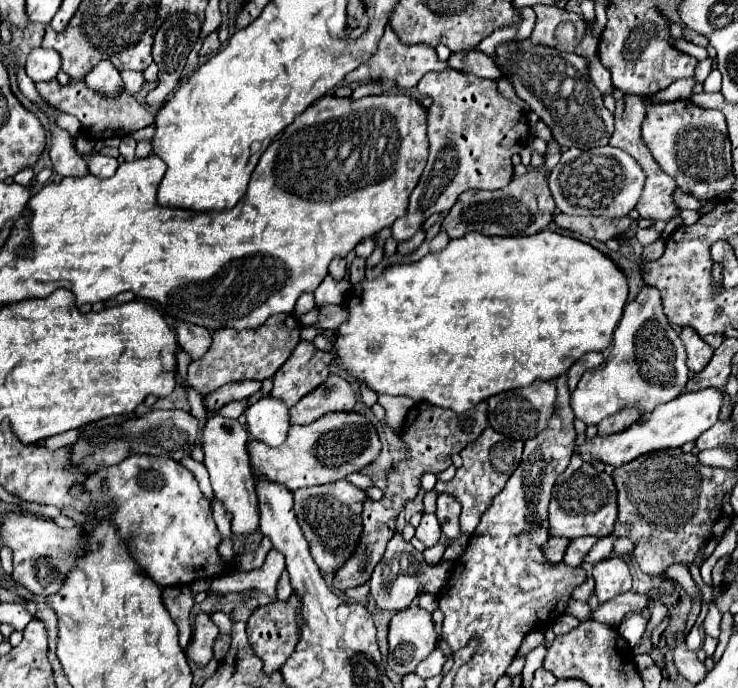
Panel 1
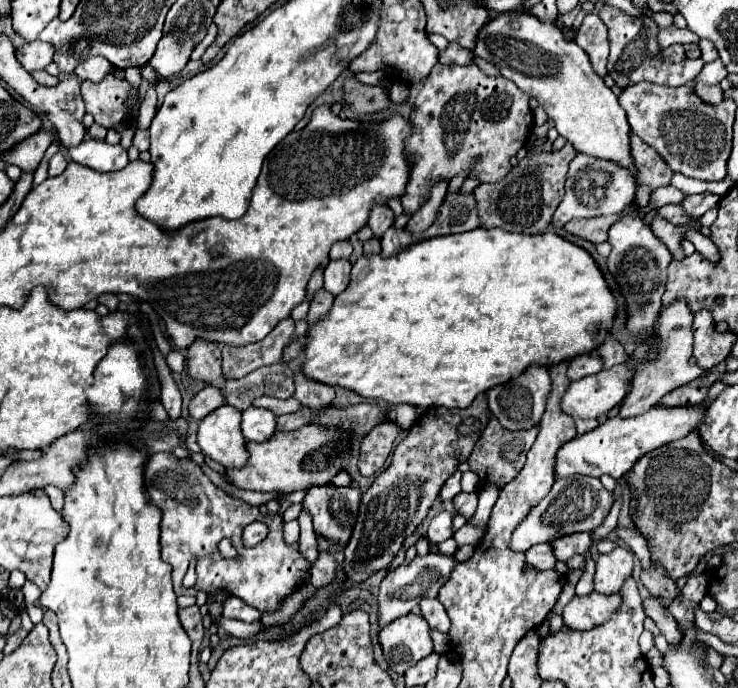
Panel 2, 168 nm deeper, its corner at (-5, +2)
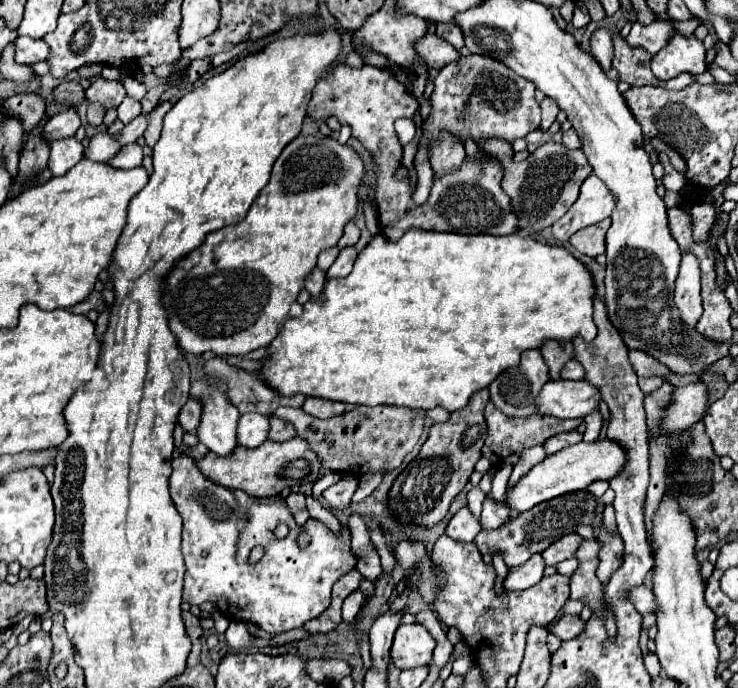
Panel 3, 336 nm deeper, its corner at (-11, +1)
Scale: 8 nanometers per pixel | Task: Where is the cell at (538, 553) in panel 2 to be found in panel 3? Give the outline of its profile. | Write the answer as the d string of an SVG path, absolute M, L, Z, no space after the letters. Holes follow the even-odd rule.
M532 554L532 558L528 562L524 562L522 566L516 566L508 572L504 586L506 590L524 590L530 588L532 584L540 582L544 576L544 558L540 554Z

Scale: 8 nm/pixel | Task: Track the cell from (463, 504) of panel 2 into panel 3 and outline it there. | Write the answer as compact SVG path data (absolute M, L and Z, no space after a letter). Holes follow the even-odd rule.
M486 498L482 504L482 514L480 514L480 524L482 528L500 528L502 524L508 522L510 508L504 506L502 502L496 502L492 498Z

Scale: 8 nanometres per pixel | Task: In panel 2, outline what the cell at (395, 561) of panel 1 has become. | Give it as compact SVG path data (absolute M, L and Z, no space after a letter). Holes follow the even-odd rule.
M428 553L426 557L414 557L410 563L402 563L398 569L390 571L384 581L380 583L380 593L378 593L378 627L384 629L390 625L394 619L408 615L422 597L436 597L438 589L446 583L450 571L454 569L456 561L454 557L440 555L440 553Z

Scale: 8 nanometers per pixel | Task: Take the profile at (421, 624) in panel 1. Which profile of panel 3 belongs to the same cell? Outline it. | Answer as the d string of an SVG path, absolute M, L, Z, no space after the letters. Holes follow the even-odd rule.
M402 624L396 630L390 658L398 670L410 670L430 664L434 648L436 640L422 624Z

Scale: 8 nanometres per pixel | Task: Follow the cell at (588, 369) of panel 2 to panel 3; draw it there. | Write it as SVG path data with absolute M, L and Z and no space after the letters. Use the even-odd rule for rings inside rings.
M570 360L570 362L564 366L564 370L562 370L560 376L566 378L566 380L580 380L580 378L586 376L586 370L584 370L584 366L582 366L578 360Z

